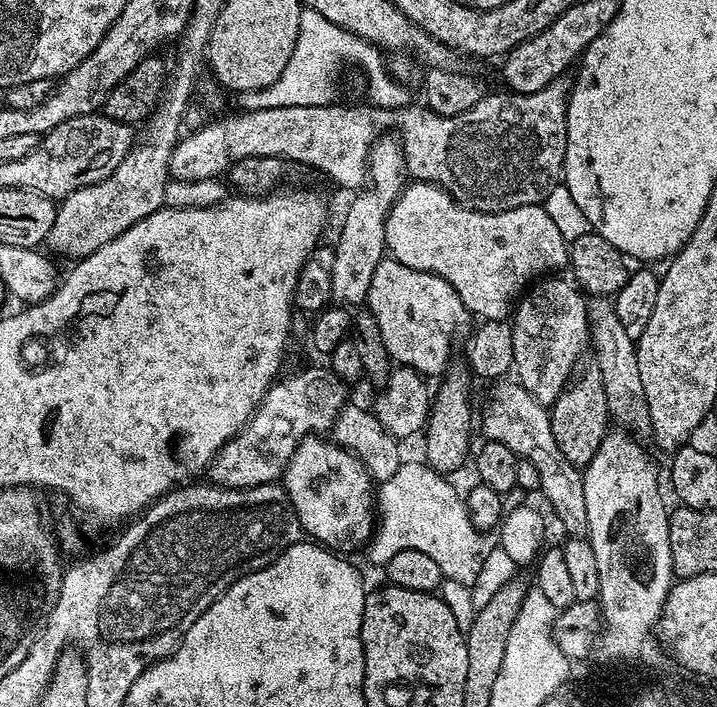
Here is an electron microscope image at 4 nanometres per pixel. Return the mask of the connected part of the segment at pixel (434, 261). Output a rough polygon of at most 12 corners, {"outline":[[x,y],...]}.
{"outline":[[409,183],[393,259],[507,319],[570,247],[543,205],[474,211]]}

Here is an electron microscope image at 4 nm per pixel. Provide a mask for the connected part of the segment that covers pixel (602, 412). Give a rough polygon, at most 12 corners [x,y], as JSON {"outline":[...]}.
{"outline":[[602,374],[573,375],[550,405],[550,435],[587,468],[610,431]]}

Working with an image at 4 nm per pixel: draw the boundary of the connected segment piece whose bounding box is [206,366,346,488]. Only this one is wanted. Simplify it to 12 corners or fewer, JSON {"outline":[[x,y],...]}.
{"outline":[[328,366],[273,383],[212,457],[221,488],[279,481],[346,403]]}

